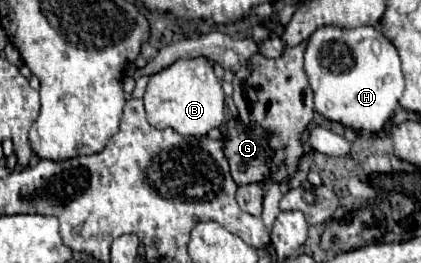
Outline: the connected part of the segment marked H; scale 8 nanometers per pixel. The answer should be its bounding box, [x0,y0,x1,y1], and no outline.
[304,25,404,131]

